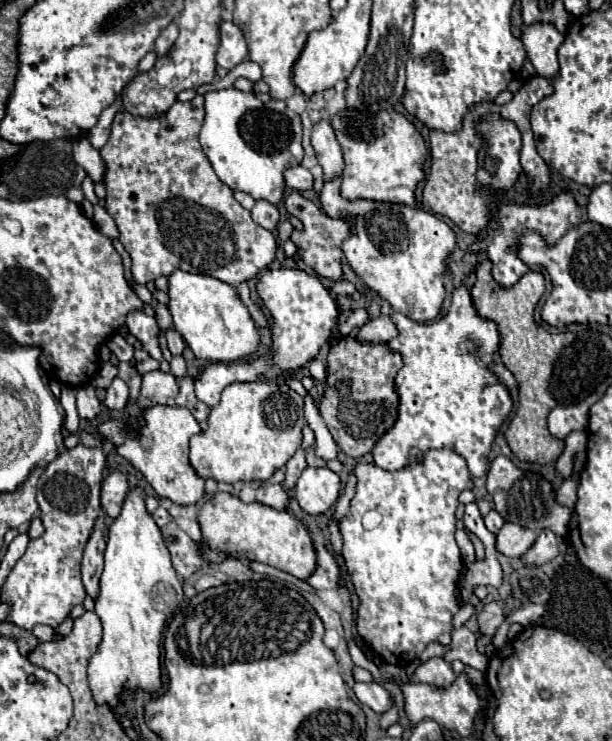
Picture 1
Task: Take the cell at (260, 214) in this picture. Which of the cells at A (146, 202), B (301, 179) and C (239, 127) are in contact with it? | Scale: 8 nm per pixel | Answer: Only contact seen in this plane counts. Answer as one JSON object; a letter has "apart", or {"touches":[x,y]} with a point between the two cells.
{"A":{"touches":[258,223]},"B":"apart","C":{"touches":[268,202]}}

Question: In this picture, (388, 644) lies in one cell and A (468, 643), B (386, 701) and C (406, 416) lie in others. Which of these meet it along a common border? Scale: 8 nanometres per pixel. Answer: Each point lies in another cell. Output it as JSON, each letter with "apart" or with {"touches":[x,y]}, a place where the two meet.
{"A":{"touches":[451,635]},"B":"apart","C":{"touches":[454,452]}}

